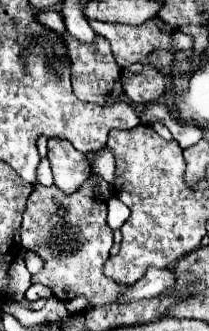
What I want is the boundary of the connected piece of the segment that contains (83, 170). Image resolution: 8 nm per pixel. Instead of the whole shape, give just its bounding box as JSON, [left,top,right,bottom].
[48,139,90,193]

